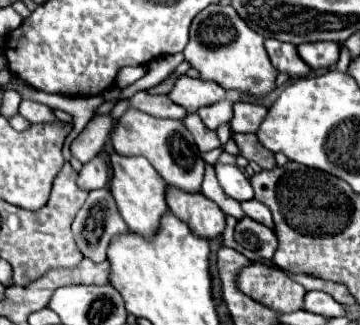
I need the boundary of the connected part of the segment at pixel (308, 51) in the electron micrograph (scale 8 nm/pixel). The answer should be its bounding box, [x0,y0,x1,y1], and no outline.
[297,41,339,69]

